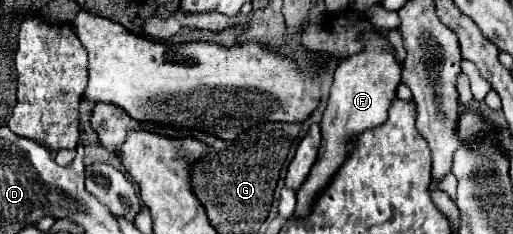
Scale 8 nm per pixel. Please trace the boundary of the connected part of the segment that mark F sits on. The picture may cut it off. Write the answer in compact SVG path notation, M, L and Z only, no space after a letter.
M367 34L367 38L363 38L363 50L359 54L339 60L333 74L327 110L321 120L323 148L319 148L319 158L311 168L305 184L297 190L297 208L293 216L303 218L307 214L307 210L311 208L311 200L327 186L329 178L343 164L347 156L345 142L349 140L349 136L375 128L387 120L387 110L401 82L401 68L403 66L395 58L395 50L391 50L391 46L387 46L387 42L379 38L379 34Z

